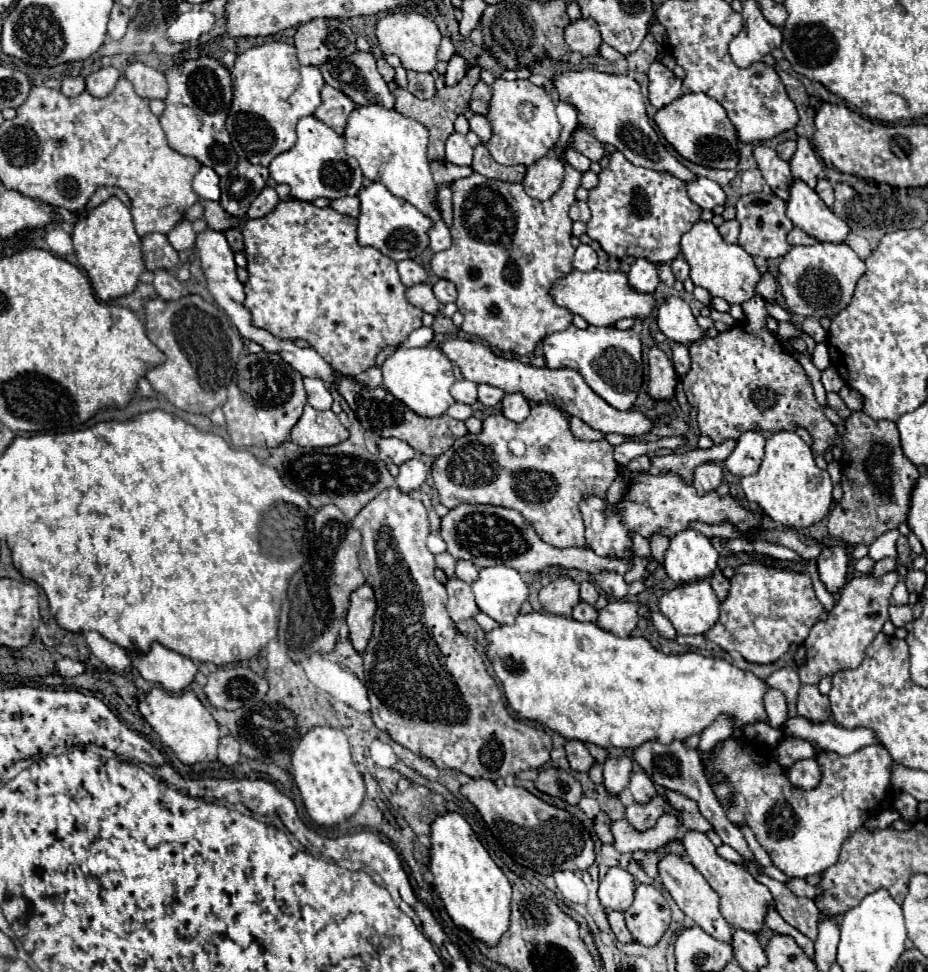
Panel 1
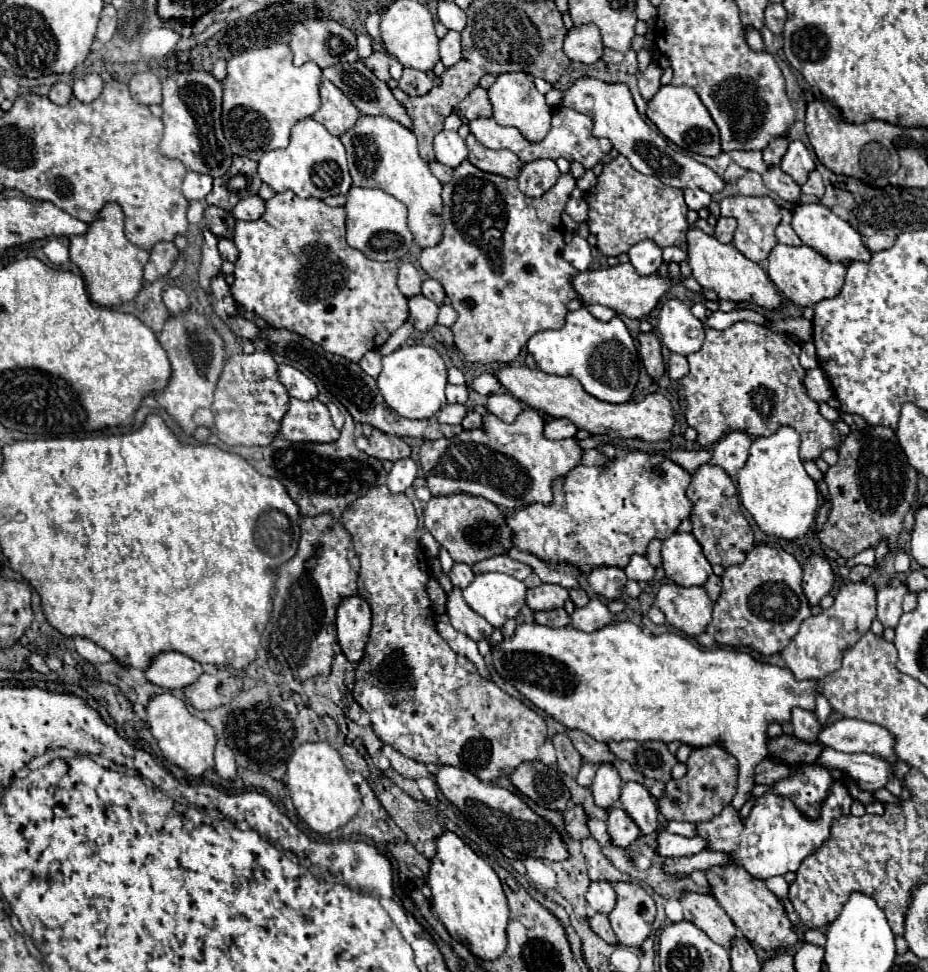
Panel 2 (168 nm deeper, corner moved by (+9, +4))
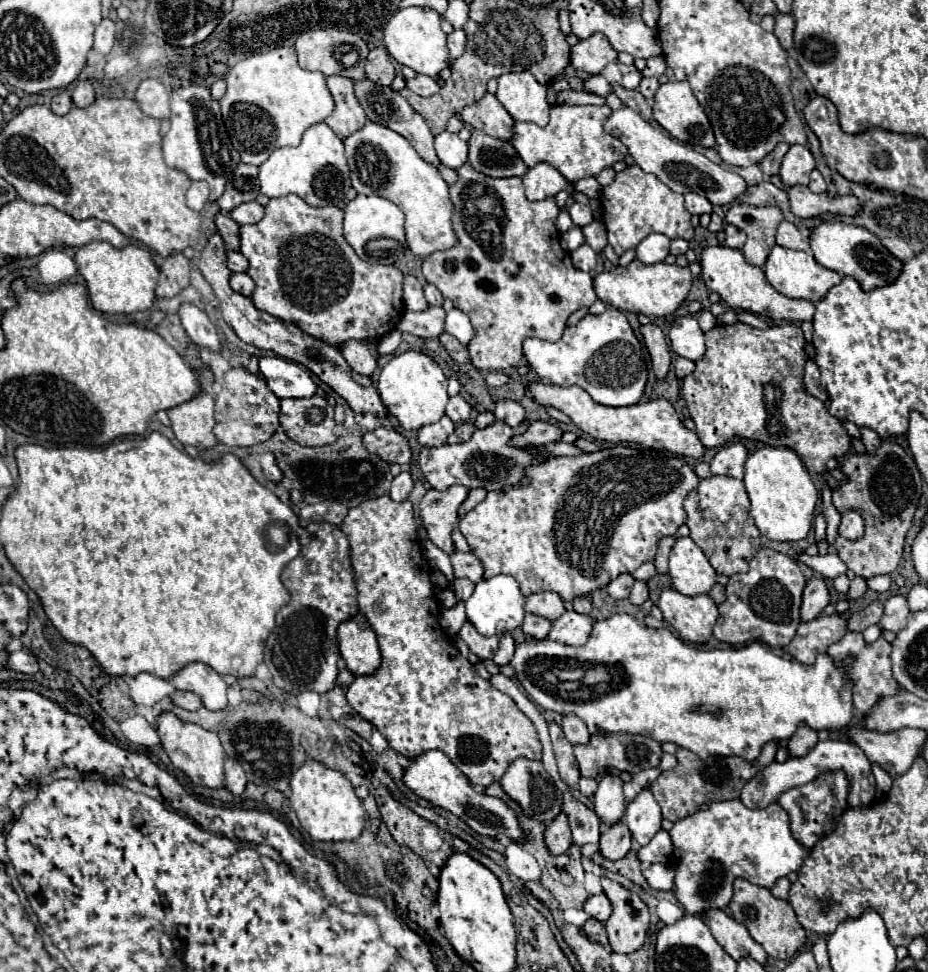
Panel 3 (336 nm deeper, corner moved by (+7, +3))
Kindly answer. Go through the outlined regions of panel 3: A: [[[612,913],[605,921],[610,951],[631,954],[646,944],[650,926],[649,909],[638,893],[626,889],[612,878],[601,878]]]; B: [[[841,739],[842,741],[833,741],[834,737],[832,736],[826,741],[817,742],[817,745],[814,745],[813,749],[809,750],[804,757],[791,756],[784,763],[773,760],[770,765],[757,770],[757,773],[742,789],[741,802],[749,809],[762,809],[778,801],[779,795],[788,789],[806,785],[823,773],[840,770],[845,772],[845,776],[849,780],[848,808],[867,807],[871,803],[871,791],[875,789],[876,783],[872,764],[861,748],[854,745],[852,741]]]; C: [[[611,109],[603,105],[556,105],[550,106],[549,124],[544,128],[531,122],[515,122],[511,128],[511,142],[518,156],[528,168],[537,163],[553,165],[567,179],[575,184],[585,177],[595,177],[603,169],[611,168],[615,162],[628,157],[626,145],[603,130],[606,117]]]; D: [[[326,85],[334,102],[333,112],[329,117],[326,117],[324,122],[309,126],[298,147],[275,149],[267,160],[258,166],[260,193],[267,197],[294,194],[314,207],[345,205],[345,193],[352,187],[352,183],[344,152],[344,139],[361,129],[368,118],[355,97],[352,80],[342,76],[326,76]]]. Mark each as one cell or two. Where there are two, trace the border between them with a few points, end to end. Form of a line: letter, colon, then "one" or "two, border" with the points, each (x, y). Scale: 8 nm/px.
A: one
B: one
C: one
D: two, border (323, 122), (333, 131), (343, 140)

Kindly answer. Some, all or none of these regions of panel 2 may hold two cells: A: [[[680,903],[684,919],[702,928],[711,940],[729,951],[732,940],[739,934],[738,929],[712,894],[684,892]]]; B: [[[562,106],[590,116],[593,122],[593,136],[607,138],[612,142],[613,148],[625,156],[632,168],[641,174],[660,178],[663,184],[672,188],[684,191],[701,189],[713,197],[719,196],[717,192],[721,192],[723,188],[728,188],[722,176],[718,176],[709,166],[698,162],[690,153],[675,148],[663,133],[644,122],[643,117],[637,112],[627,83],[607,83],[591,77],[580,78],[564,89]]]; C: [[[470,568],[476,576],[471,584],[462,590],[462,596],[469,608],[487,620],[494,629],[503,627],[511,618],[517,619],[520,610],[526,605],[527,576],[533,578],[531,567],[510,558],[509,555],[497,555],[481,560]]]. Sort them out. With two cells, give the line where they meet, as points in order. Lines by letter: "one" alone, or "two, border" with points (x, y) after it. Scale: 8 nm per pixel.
A: one
B: one
C: two, border (476, 574), (486, 571), (499, 571), (526, 582)

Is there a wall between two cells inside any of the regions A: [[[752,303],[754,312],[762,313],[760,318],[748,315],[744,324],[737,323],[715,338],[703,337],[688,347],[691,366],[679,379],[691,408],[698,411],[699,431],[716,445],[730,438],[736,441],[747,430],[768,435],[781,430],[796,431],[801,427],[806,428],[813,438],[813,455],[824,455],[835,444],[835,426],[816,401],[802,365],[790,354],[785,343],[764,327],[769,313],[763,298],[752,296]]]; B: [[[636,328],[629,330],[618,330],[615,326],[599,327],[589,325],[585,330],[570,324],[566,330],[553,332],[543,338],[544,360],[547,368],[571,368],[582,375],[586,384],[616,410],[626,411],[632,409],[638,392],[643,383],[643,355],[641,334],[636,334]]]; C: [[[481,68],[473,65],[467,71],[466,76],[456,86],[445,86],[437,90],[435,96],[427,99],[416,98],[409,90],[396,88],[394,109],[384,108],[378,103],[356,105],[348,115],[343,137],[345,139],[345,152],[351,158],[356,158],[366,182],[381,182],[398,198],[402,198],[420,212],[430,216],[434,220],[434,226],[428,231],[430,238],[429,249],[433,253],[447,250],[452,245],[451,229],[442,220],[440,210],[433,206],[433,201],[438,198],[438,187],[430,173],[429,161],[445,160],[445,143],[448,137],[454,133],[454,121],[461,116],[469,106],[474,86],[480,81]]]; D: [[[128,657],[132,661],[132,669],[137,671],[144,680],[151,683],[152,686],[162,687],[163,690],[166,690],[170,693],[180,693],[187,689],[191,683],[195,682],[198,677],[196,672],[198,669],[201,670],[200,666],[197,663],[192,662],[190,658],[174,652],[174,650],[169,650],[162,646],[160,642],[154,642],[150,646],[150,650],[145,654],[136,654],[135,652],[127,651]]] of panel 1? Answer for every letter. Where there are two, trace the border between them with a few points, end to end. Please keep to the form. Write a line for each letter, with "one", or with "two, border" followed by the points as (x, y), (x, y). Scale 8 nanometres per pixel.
A: one
B: one
C: two, border (394, 109), (417, 119), (427, 130), (426, 157), (429, 160)
D: one

